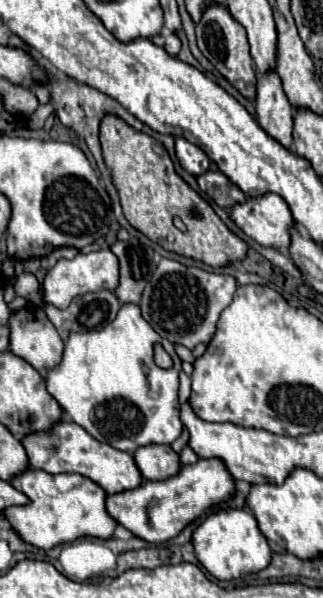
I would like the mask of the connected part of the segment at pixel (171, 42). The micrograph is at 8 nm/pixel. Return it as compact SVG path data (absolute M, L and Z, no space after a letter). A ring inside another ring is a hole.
M162 32L162 34L154 36L152 40L154 40L158 46L166 48L166 52L168 52L168 54L172 54L172 56L176 56L176 54L180 52L180 40L178 40L178 36L176 36L176 34Z

